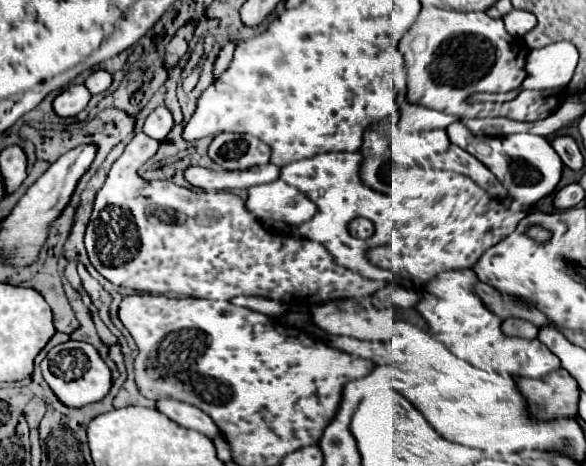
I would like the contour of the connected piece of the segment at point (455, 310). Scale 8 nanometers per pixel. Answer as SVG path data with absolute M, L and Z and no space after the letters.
M460 269L444 271L422 287L422 299L416 303L416 311L428 323L432 337L444 343L456 357L486 371L514 377L544 377L550 371L556 371L560 359L556 359L556 355L538 339L508 337L500 331L502 319L488 311L478 295L474 295L472 287L476 283L478 279L472 269Z

